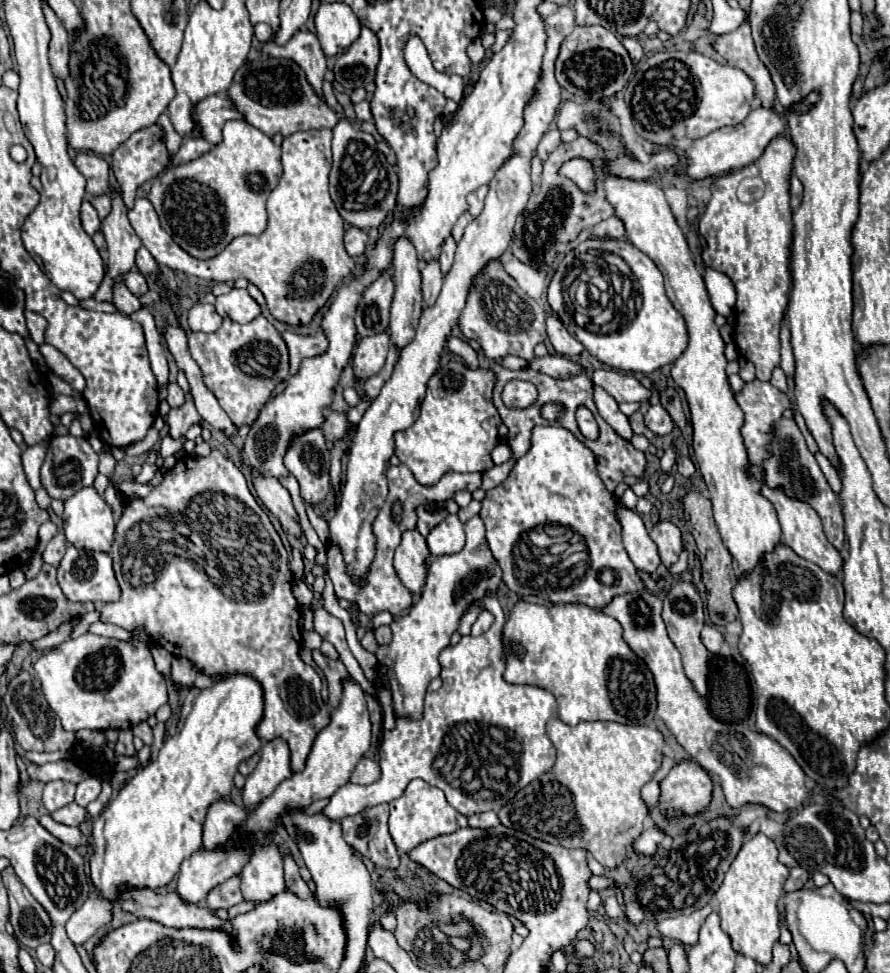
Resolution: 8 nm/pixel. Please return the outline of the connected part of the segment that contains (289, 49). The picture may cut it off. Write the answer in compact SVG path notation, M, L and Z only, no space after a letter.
M298 31L284 46L278 46L273 41L268 42L263 48L265 54L272 57L290 57L294 59L306 73L308 83L316 93L320 93L320 99L324 99L322 83L326 73L326 57L320 49L318 37L308 31Z

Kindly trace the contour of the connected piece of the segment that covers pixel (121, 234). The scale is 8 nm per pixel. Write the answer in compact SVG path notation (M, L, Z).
M110 189L108 195L112 199L112 211L102 219L102 233L108 241L108 273L94 293L98 301L112 301L112 279L134 267L134 255L142 245L126 217L128 209L122 201L120 191Z

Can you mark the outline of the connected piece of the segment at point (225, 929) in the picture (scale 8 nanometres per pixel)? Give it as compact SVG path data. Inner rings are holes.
M130 889L122 895L122 903L120 907L128 913L134 913L136 917L144 917L144 919L154 919L166 927L172 927L172 929L182 929L182 927L190 927L190 929L220 929L222 933L228 933L232 937L232 943L234 943L234 949L238 949L238 943L236 943L236 929L232 925L230 919L220 919L216 917L216 913L208 907L202 907L202 905L192 905L188 901L184 901L178 893L166 893L166 895L160 895L156 891L150 891L150 889Z

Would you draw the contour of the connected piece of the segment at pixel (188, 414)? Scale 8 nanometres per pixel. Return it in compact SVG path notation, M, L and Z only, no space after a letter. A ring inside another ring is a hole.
M186 395L186 403L178 409L172 409L168 413L168 427L170 427L170 437L180 439L186 435L186 431L200 419L196 407L192 405L192 397Z

